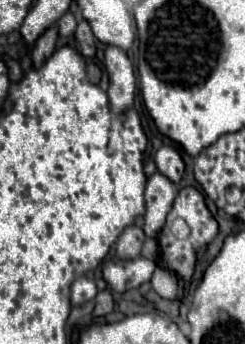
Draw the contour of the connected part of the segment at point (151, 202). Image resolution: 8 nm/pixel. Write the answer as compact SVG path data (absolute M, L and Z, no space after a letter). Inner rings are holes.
M155 172L145 188L145 236L157 236L175 200L175 186L163 174Z

